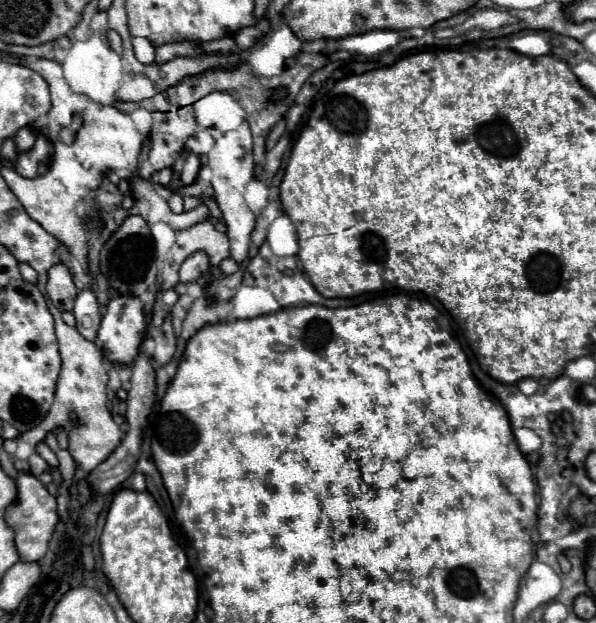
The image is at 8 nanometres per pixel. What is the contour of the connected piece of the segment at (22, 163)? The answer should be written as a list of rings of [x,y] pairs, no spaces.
[[[22,152],[16,160],[16,172],[24,178],[36,178],[36,162],[34,162],[34,152]]]

